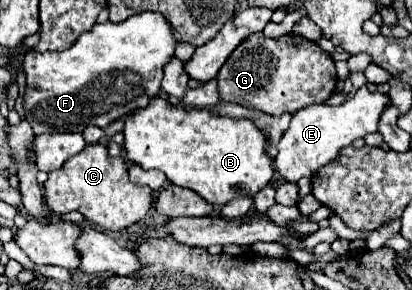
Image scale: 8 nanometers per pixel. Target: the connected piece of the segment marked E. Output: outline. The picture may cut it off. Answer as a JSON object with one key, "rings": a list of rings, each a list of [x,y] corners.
{"rings":[[[365,86],[355,92],[353,98],[345,100],[341,106],[311,104],[293,114],[289,130],[279,142],[279,154],[275,158],[275,170],[287,180],[297,182],[303,176],[313,176],[317,168],[335,160],[341,148],[349,146],[355,138],[363,138],[377,132],[377,122],[383,110],[391,104],[391,98],[381,92],[369,92]]]}

